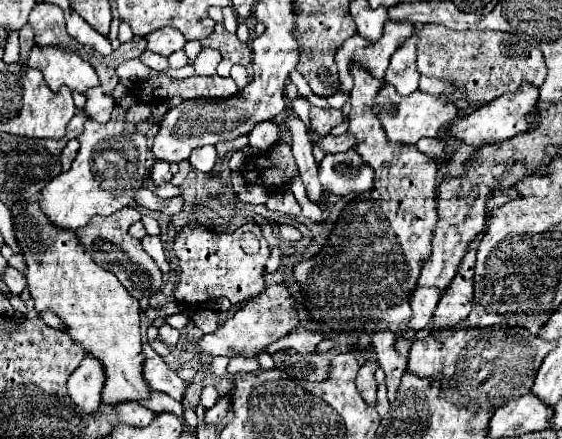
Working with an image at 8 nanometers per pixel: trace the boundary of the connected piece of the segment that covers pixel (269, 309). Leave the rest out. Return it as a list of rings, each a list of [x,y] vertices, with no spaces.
[[[270,285],[260,297],[254,297],[244,307],[240,307],[232,319],[224,321],[220,325],[220,329],[204,335],[196,343],[196,349],[208,357],[224,355],[230,359],[232,357],[252,359],[260,351],[264,351],[264,347],[268,347],[270,343],[274,343],[280,337],[284,337],[286,333],[290,333],[296,323],[298,323],[298,317],[294,313],[294,299],[290,297],[288,289],[284,285]]]

